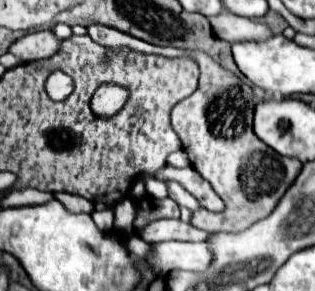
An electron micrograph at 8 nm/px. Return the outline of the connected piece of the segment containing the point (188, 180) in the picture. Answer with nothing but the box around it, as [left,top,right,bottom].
[143,165,225,211]

